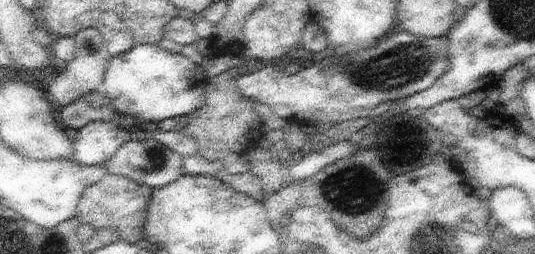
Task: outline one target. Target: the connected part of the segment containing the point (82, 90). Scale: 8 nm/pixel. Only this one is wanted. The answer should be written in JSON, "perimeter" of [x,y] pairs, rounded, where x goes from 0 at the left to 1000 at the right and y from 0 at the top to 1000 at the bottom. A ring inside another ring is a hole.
{"perimeter":[[[179,110],[157,114],[138,142],[142,177],[142,224],[125,256],[116,283],[88,350],[93,398],[107,425],[123,421],[155,386],[166,358],[193,354],[198,276],[206,256],[209,217],[206,217],[193,138]]]}

